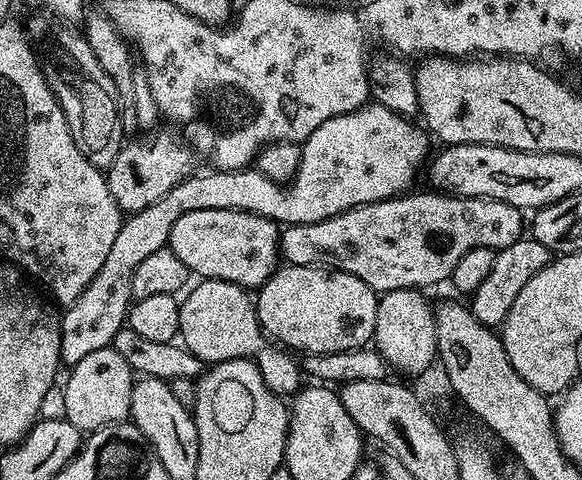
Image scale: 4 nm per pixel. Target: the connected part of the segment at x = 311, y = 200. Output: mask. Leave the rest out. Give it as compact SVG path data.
M376 103L362 105L357 111L337 115L302 142L303 154L297 175L286 185L273 183L254 167L200 172L177 183L173 191L165 191L157 203L130 214L113 239L113 248L105 255L101 271L93 275L93 283L81 291L73 304L62 310L60 362L70 367L81 363L89 351L108 348L117 331L125 328L127 311L133 304L131 283L133 271L153 251L168 248L173 223L189 211L245 211L287 225L321 223L333 215L341 215L353 207L388 201L410 190L415 176L428 164L429 137L414 120L403 117Z

